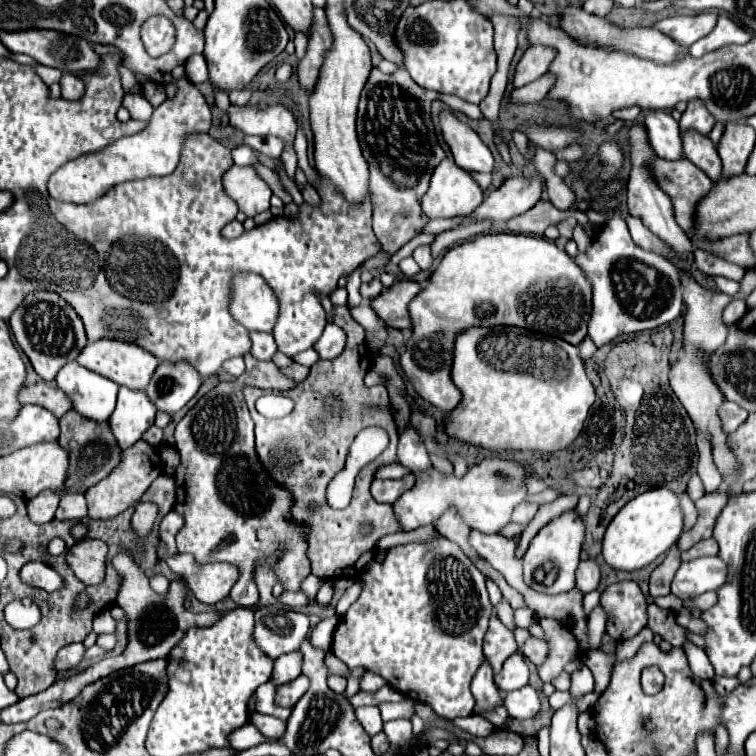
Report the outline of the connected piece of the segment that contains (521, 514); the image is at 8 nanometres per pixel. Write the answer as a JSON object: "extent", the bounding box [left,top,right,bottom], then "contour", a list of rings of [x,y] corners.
{"extent":[511,504,537,524],"contour":[[[519,504],[511,516],[511,522],[519,522],[519,524],[529,524],[537,512],[537,504]]]}

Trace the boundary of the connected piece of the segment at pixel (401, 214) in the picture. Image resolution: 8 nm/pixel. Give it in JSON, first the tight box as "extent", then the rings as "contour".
{"extent":[357,68,445,254],"contour":[[[373,68],[361,92],[357,134],[371,172],[369,188],[375,204],[373,230],[381,242],[381,250],[391,254],[417,236],[429,222],[419,202],[427,192],[433,170],[445,158],[431,122],[431,102],[435,98],[439,94],[417,86],[405,68],[393,74],[383,74]]]}

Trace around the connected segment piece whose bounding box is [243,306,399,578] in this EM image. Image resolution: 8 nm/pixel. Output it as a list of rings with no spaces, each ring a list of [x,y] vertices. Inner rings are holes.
[[[333,306],[333,322],[337,326],[341,326],[347,334],[347,344],[345,344],[345,350],[333,358],[333,360],[319,360],[315,362],[311,368],[309,368],[309,376],[297,384],[297,388],[289,388],[287,392],[283,394],[289,394],[289,398],[295,400],[295,410],[285,416],[283,420],[265,420],[257,410],[255,410],[255,398],[257,398],[257,388],[255,386],[245,386],[243,388],[243,394],[245,394],[245,402],[251,410],[251,418],[255,422],[255,452],[259,456],[259,460],[263,464],[267,464],[267,472],[283,466],[283,468],[289,468],[287,474],[279,476],[277,480],[281,482],[281,486],[285,486],[291,496],[293,496],[293,504],[291,504],[291,520],[305,532],[307,536],[307,558],[313,566],[313,574],[319,576],[319,578],[355,578],[357,572],[361,574],[361,570],[365,570],[365,566],[373,560],[375,556],[375,542],[385,536],[385,534],[391,534],[391,532],[399,532],[399,524],[393,516],[393,508],[389,504],[379,504],[373,500],[373,496],[369,494],[369,486],[371,486],[371,480],[373,480],[373,474],[379,466],[383,464],[391,464],[397,460],[397,428],[395,428],[395,422],[393,422],[393,416],[389,412],[389,394],[387,394],[387,388],[385,386],[371,386],[367,388],[363,384],[363,376],[367,374],[369,370],[369,358],[367,358],[367,344],[365,344],[365,330],[361,328],[361,324],[357,324],[351,316],[349,316],[349,308],[347,306]],[[313,416],[319,416],[327,430],[323,434],[317,434],[313,428],[311,428],[311,418]],[[367,426],[381,426],[383,430],[387,430],[389,434],[389,446],[385,448],[385,452],[381,456],[377,456],[371,464],[363,466],[361,472],[357,474],[357,480],[355,480],[355,490],[353,490],[353,498],[351,498],[351,504],[345,508],[345,510],[333,510],[327,500],[325,500],[325,488],[329,484],[329,480],[333,480],[333,476],[343,470],[345,466],[345,460],[347,460],[347,454],[349,454],[349,446],[351,442],[355,440],[355,436],[367,428]],[[363,524],[369,524],[371,526],[371,532],[369,534],[361,534],[361,526]]]

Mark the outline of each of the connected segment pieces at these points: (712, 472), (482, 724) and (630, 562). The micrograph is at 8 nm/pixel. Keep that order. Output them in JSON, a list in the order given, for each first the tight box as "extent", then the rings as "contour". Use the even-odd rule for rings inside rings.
[{"extent":[695,430,721,492],"contour":[[[695,430],[695,432],[697,432],[697,450],[699,450],[699,476],[705,484],[705,490],[713,492],[721,482],[721,474],[713,462],[713,448],[711,448],[707,436],[699,430]]]},{"extent":[451,714,493,736],"contour":[[[477,714],[451,720],[451,724],[453,724],[453,728],[469,732],[471,736],[487,736],[487,734],[493,732],[493,724],[489,720],[485,720],[483,716],[477,716]]]},{"extent":[601,488,683,572],"contour":[[[653,488],[629,500],[617,512],[615,520],[605,530],[601,554],[611,568],[633,572],[651,564],[657,556],[665,554],[673,546],[673,542],[681,536],[681,532],[683,532],[683,514],[677,494],[667,488]]]}]

